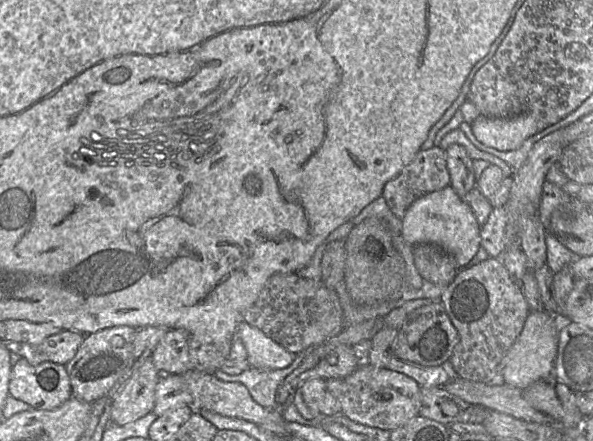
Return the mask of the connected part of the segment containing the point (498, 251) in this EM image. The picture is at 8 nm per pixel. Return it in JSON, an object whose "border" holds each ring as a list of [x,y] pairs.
{"border":[[[503,207],[493,208],[487,222],[480,228],[480,246],[490,258],[501,258],[505,252],[507,214]]]}

